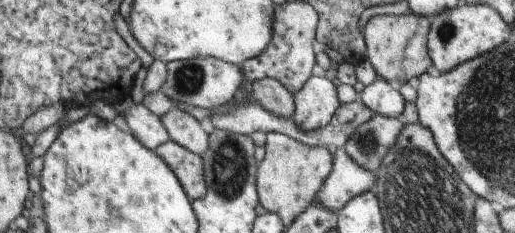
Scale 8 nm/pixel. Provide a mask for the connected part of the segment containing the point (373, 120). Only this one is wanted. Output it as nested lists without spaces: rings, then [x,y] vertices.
[[[373,114],[368,121],[354,129],[354,135],[345,145],[348,155],[362,169],[376,171],[382,158],[394,147],[398,133],[402,131],[403,120]]]

